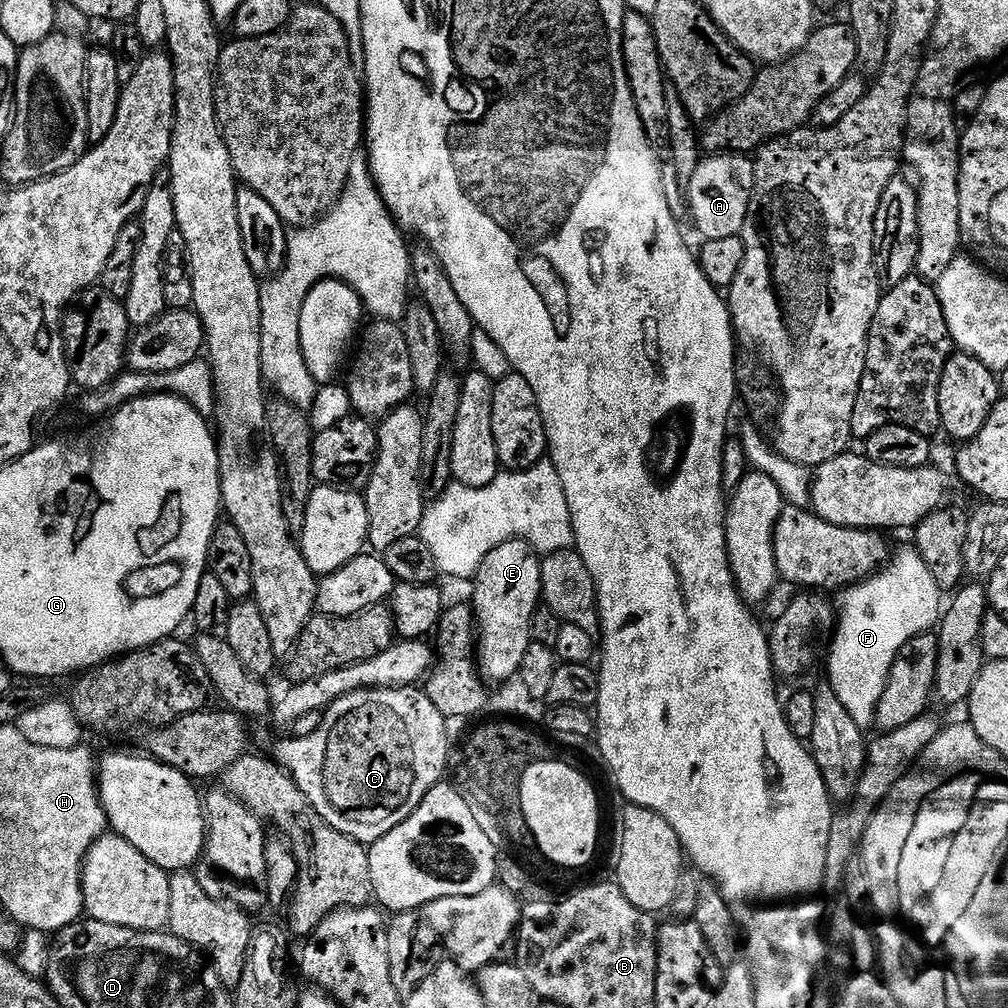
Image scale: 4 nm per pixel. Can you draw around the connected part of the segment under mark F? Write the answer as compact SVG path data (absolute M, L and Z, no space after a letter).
M915 551L904 552L891 561L892 572L881 571L857 584L851 584L840 593L840 620L836 628L832 650L828 658L829 687L836 694L851 718L861 729L871 727L875 721L879 695L885 692L892 663L896 656L913 638L937 627L942 616L940 588L937 577L929 574L930 569Z

